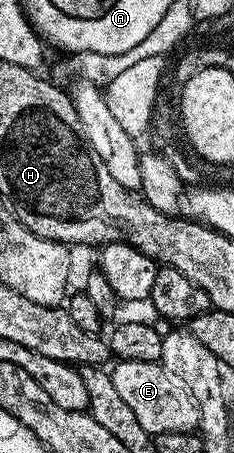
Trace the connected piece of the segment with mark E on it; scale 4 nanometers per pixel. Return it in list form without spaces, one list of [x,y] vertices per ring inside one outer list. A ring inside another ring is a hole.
[[[131,360],[118,361],[116,365],[111,370],[115,389],[149,434],[170,434],[179,428],[193,428],[198,425],[199,415],[193,393],[185,387],[183,380],[179,380],[179,376],[167,372],[160,362]]]

